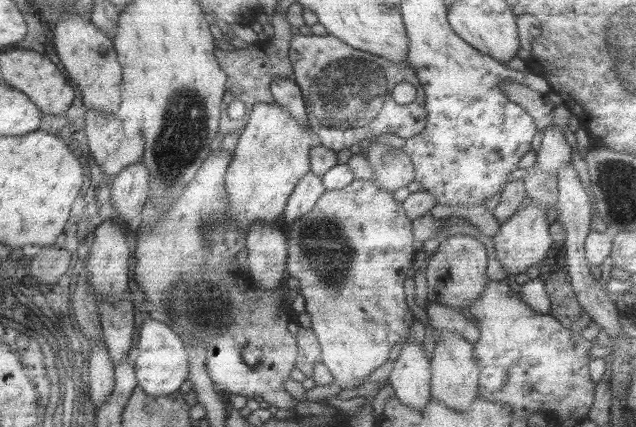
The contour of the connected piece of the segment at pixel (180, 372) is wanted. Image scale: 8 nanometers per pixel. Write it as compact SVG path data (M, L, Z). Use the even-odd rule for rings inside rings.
M143 320L136 336L136 355L130 359L138 388L153 397L166 396L178 391L180 384L188 376L190 356L192 351L167 324L156 320Z

